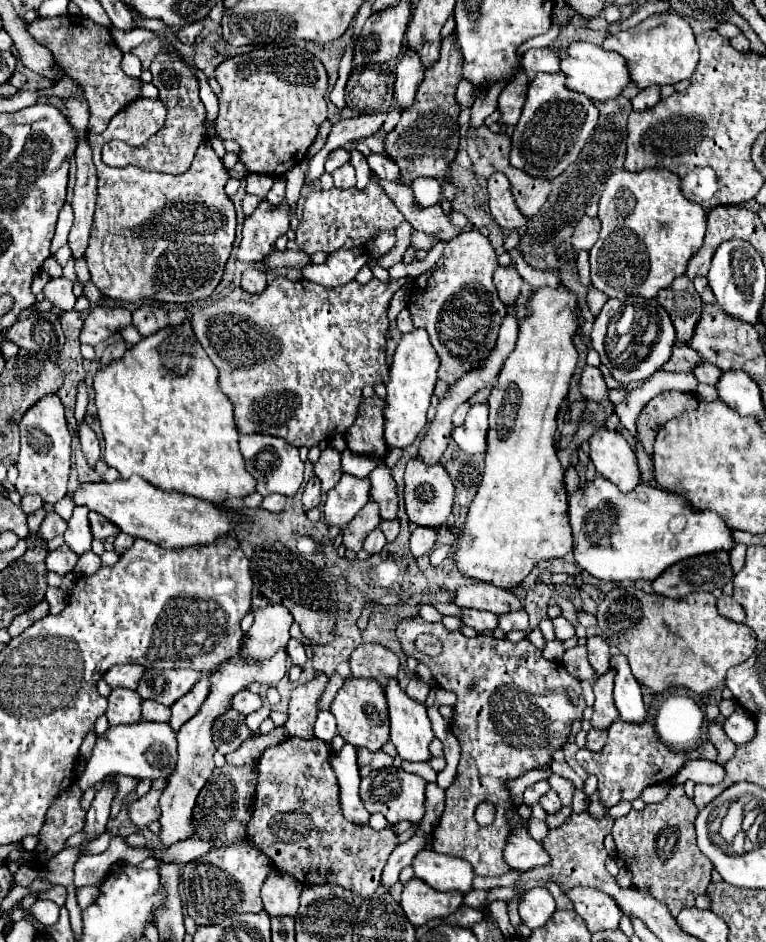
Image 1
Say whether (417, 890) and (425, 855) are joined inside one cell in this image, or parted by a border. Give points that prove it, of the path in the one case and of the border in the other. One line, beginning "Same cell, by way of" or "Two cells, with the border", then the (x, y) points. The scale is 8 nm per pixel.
Two cells, with the border (415, 875), (440, 892), (456, 891), (464, 895)

